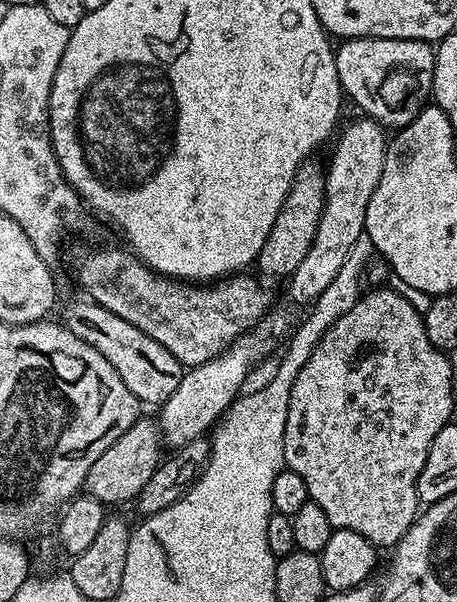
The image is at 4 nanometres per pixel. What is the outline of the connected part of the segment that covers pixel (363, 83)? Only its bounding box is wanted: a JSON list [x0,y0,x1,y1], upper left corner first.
[335,36,434,130]

